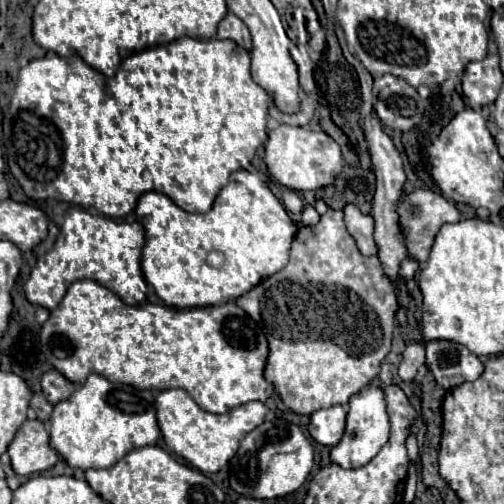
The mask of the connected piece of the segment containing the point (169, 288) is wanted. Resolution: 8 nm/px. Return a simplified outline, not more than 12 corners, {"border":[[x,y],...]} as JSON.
{"border":[[237,170],[205,214],[145,192],[143,276],[175,308],[243,296],[297,224]]}

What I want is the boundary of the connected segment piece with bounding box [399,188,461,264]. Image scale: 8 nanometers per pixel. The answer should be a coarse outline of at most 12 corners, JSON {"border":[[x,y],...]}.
{"border":[[419,188],[399,204],[409,254],[425,264],[455,204]]}

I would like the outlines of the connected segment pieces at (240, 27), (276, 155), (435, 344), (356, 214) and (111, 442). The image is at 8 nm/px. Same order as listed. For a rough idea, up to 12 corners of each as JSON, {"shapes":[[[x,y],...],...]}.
{"shapes":[[[231,12],[221,20],[217,38],[237,42],[247,52],[247,26]],[[281,124],[265,164],[289,190],[317,190],[343,170],[325,132]],[[425,344],[425,366],[437,386],[453,390],[485,370],[463,344]],[[345,204],[345,226],[363,256],[377,252],[373,218]],[[89,374],[51,412],[71,468],[155,444],[153,394]]]}

